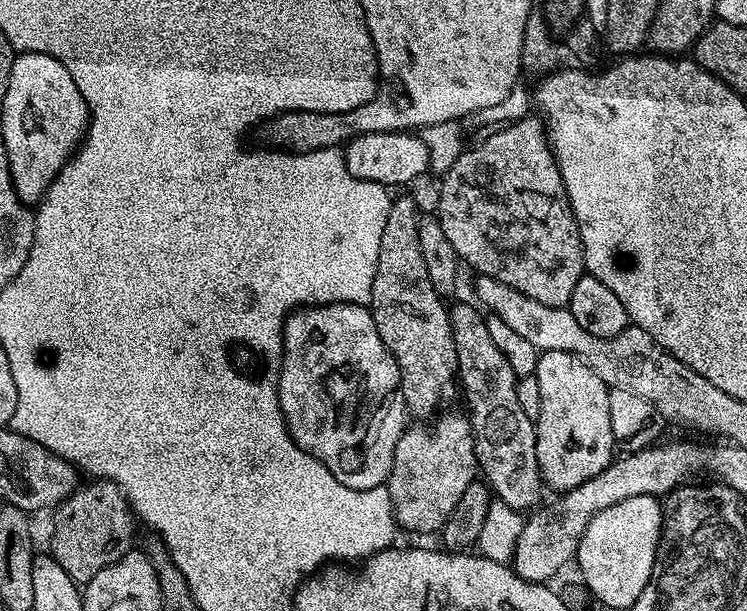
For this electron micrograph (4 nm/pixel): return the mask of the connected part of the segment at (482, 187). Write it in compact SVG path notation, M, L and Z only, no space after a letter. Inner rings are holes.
M529 114L520 120L497 127L491 134L493 136L486 137L481 144L476 144L473 148L471 146L465 147L461 156L450 166L448 172L442 176L442 179L439 181L441 182L440 197L436 200L434 215L439 220L442 230L446 233L450 246L454 246L457 256L460 257L467 267L469 264L473 268L473 273L494 278L498 282L502 282L506 286L526 294L526 298L534 298L546 306L565 307L570 294L574 294L574 286L578 286L578 278L585 275L586 272L584 267L584 247L580 241L580 231L576 225L576 219L564 189L562 174L556 165L556 159L552 153L552 145L548 142L545 121L539 115Z

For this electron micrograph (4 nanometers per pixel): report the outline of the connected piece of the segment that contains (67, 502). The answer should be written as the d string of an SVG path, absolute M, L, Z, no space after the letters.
M100 478L88 483L92 484L85 488L84 485L77 487L75 492L56 505L50 548L50 554L58 566L62 566L72 581L81 586L88 584L98 570L106 570L106 566L133 551L132 535L137 524L127 496L115 482Z

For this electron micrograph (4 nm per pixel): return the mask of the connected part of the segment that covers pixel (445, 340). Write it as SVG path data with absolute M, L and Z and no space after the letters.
M396 196L391 201L382 231L377 273L372 279L370 311L378 334L382 334L382 342L398 362L398 396L404 399L403 407L411 415L413 412L416 416L432 418L441 407L444 391L457 379L457 366L449 309L434 290L430 274L426 274L426 262L422 262L422 250L418 250L421 215L421 209L416 209L415 202L408 196Z

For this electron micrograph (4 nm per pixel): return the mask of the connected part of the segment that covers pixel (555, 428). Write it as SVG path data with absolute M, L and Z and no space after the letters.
M562 350L539 353L535 376L541 391L541 414L535 420L537 464L543 483L561 494L594 478L614 459L609 387L586 362Z

